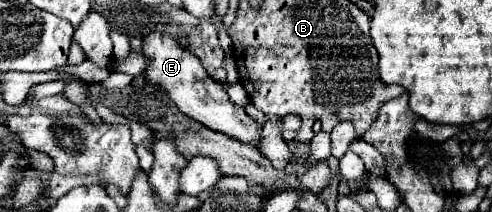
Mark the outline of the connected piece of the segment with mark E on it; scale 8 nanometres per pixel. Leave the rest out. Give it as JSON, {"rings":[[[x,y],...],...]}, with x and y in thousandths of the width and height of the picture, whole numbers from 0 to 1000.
{"rings":[[[321,146],[301,156],[297,175],[289,175],[289,259],[305,288],[293,335],[301,392],[309,410],[329,420],[374,542],[390,552],[394,571],[407,571],[411,590],[435,618],[459,627],[484,665],[500,665],[508,684],[520,684],[528,665],[528,599],[520,590],[520,571],[512,571],[496,533],[496,505],[472,495],[459,420],[419,344],[407,288],[398,288],[398,259],[390,259],[382,222],[362,203],[358,175]]]}

